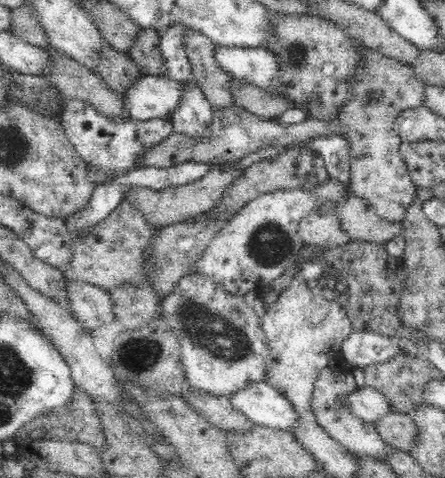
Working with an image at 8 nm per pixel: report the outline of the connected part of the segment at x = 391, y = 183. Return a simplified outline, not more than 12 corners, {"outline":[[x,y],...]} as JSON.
{"outline":[[359,46],[339,112],[349,186],[388,221],[416,187],[395,120],[425,106],[412,66]]}

